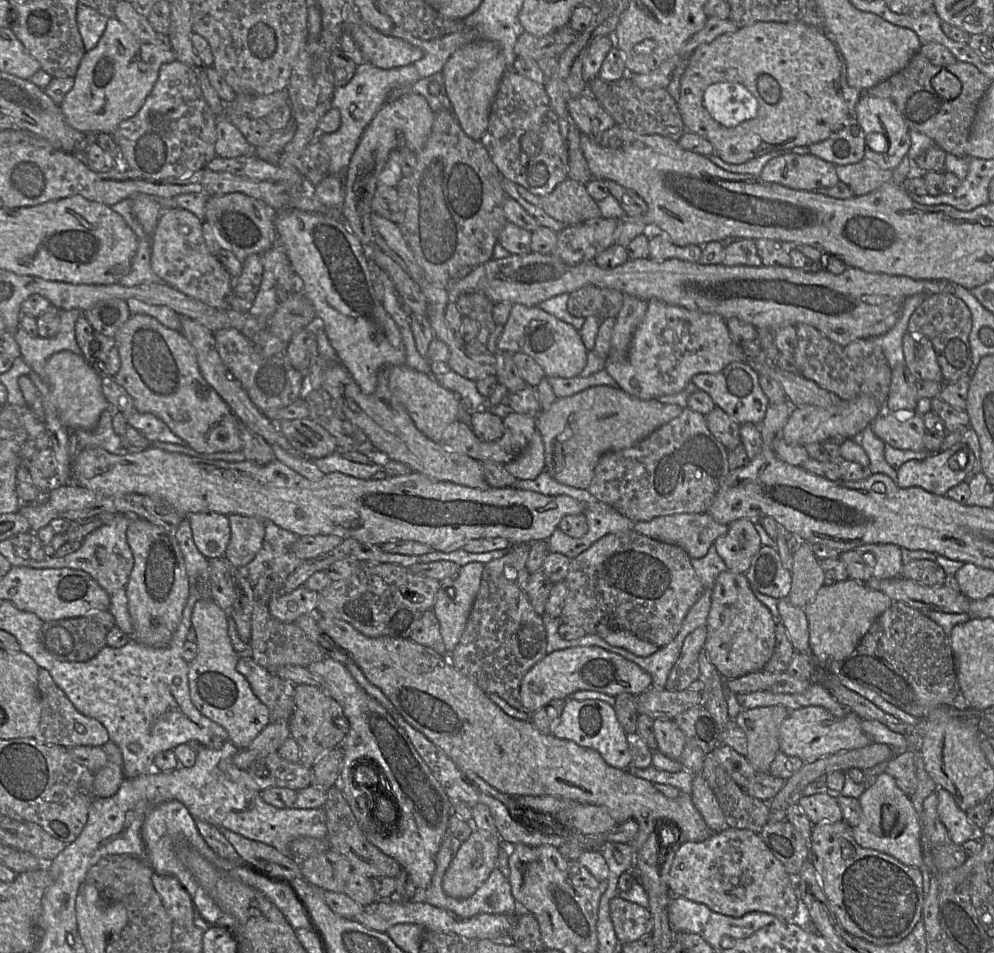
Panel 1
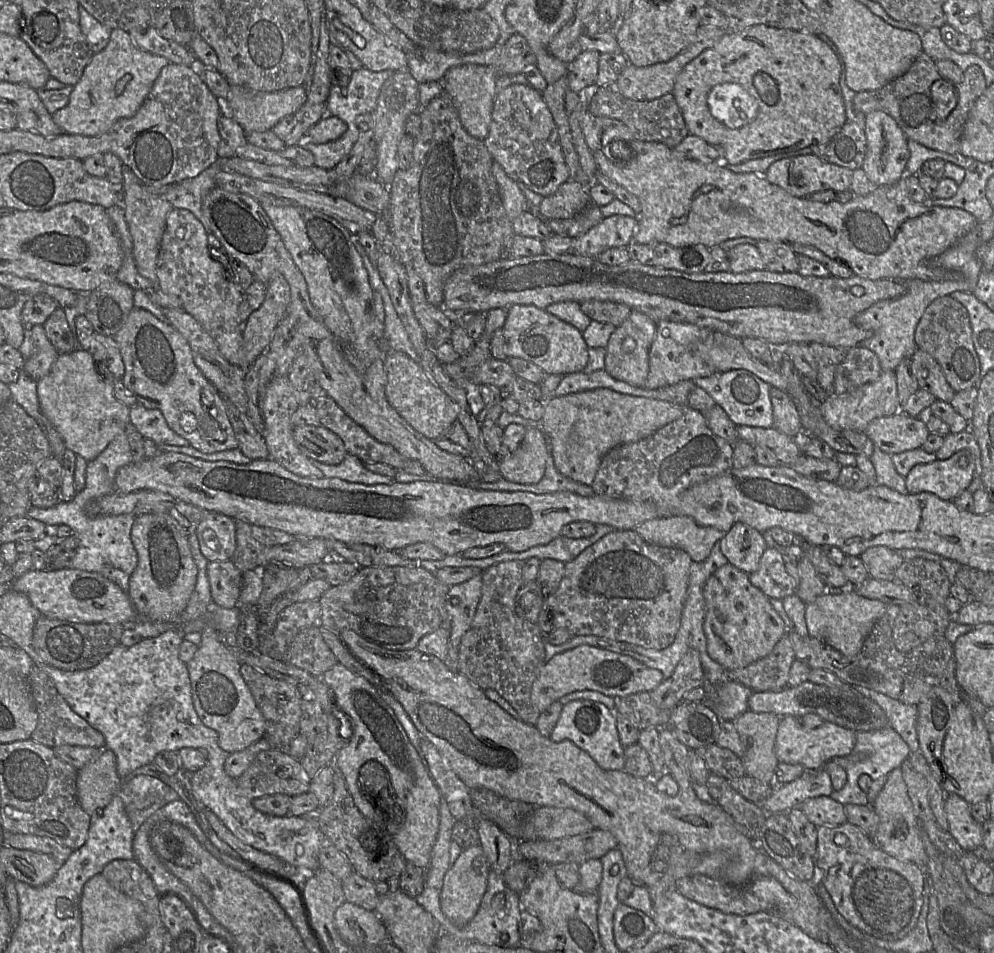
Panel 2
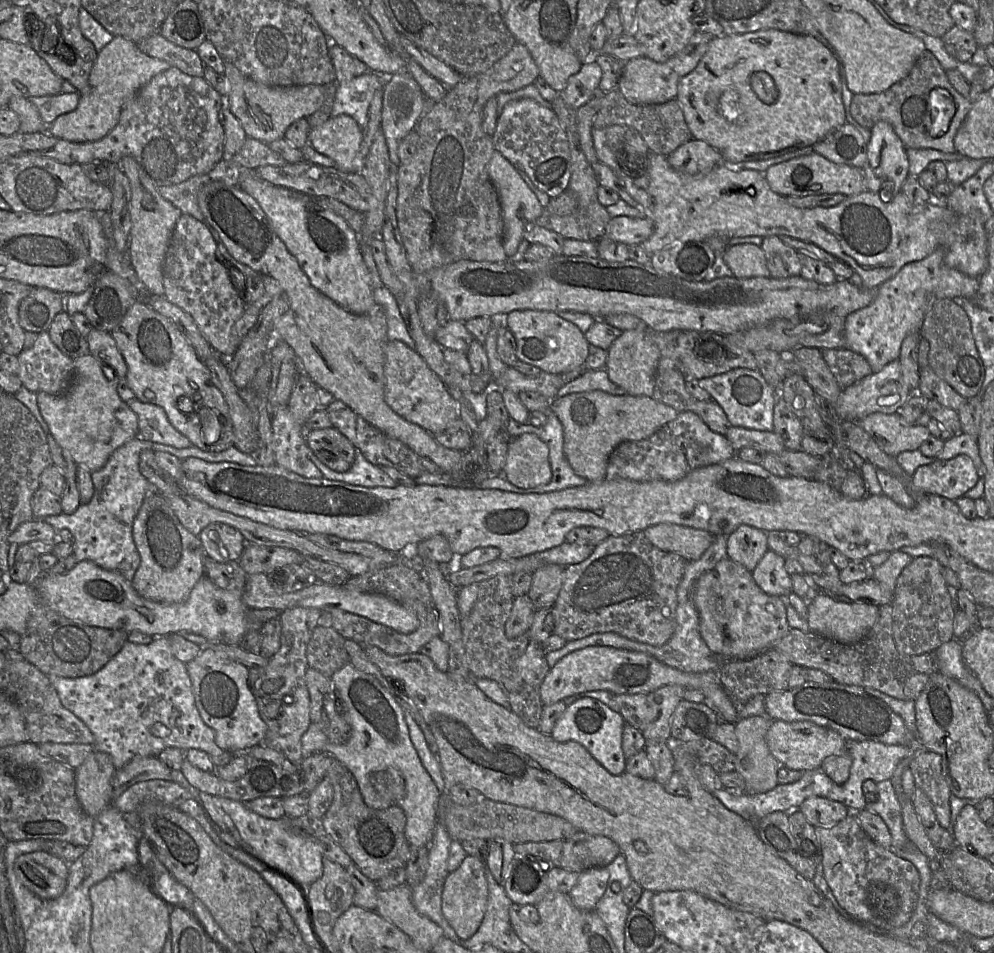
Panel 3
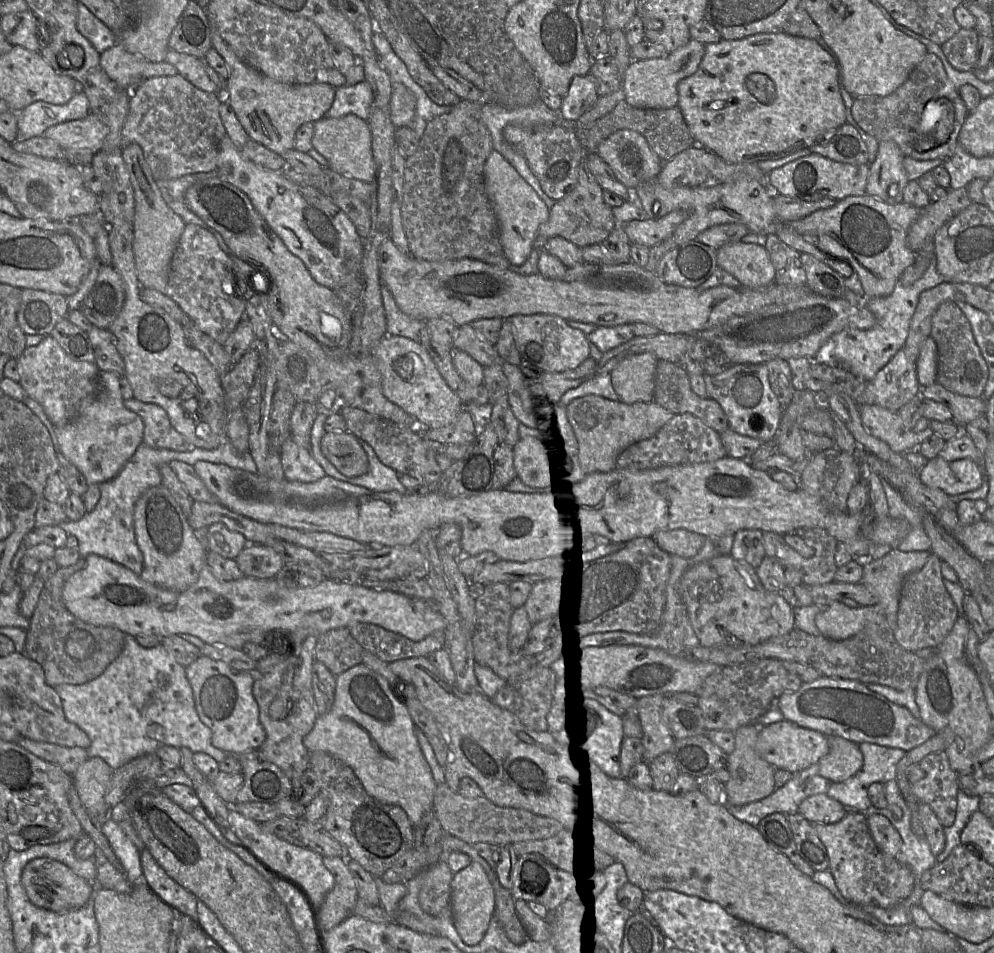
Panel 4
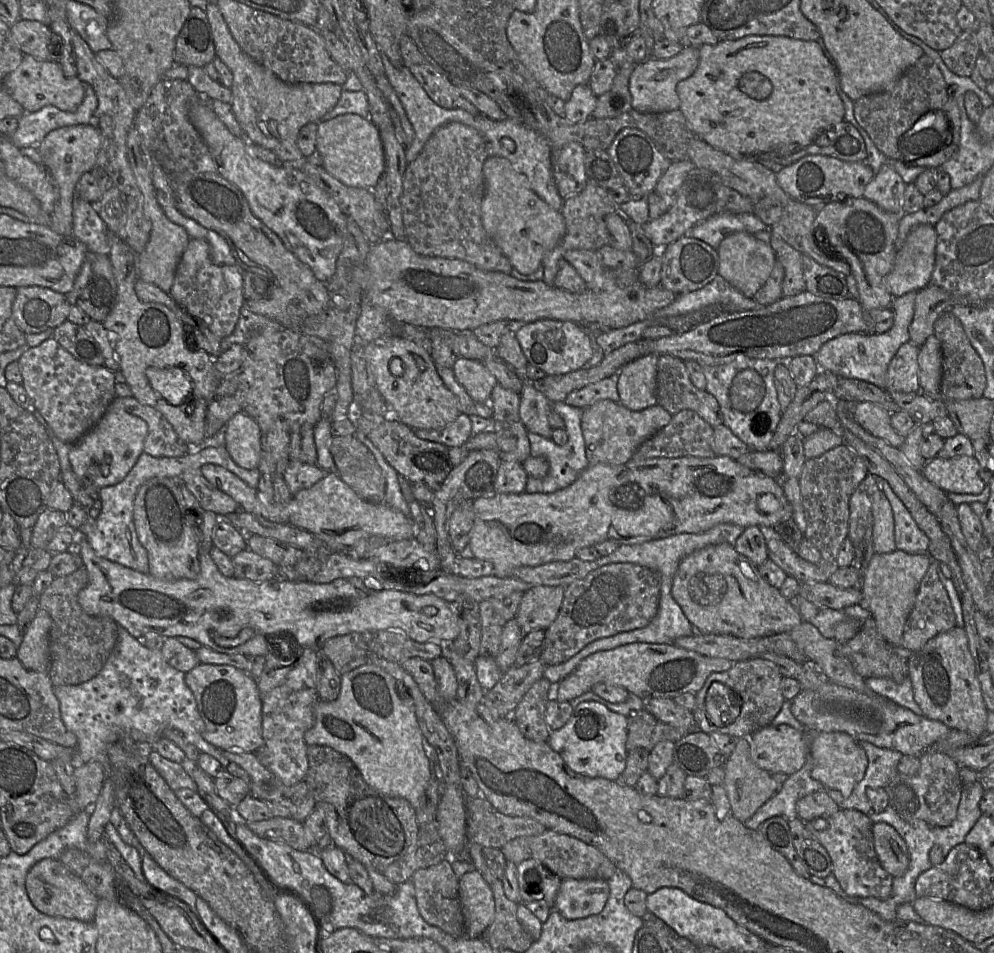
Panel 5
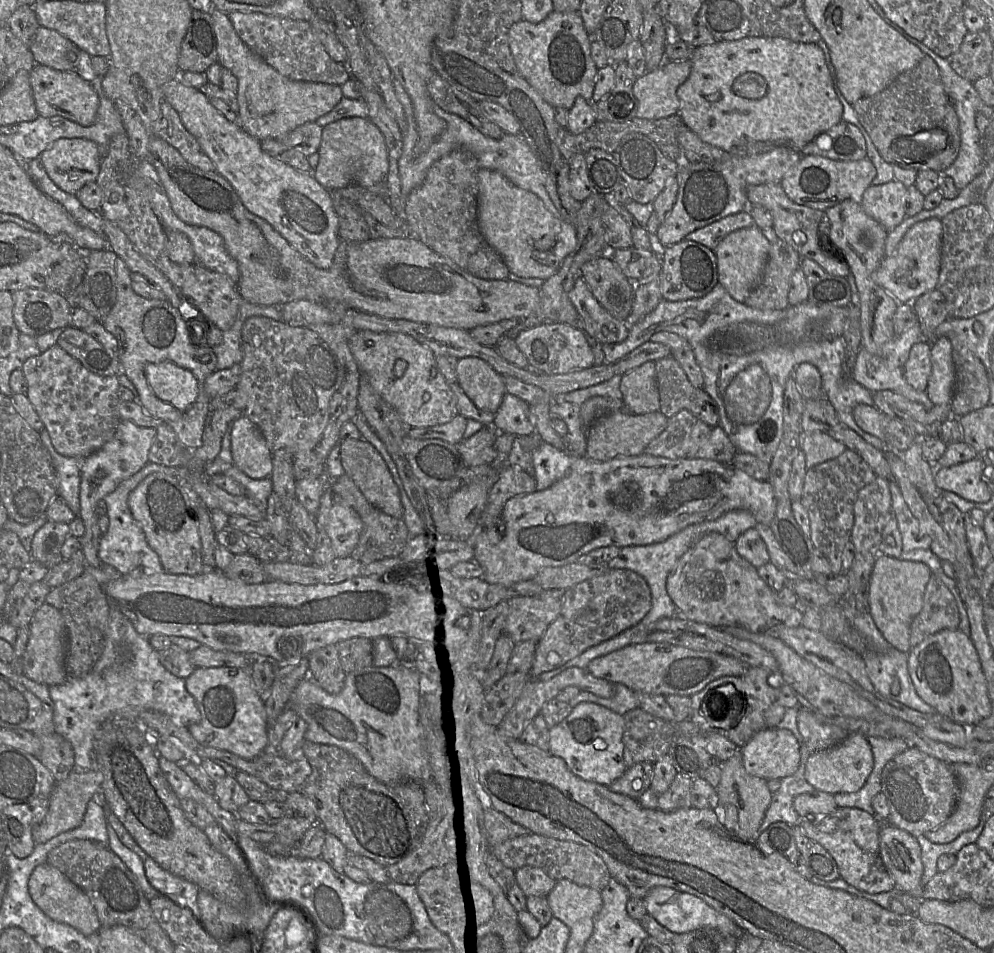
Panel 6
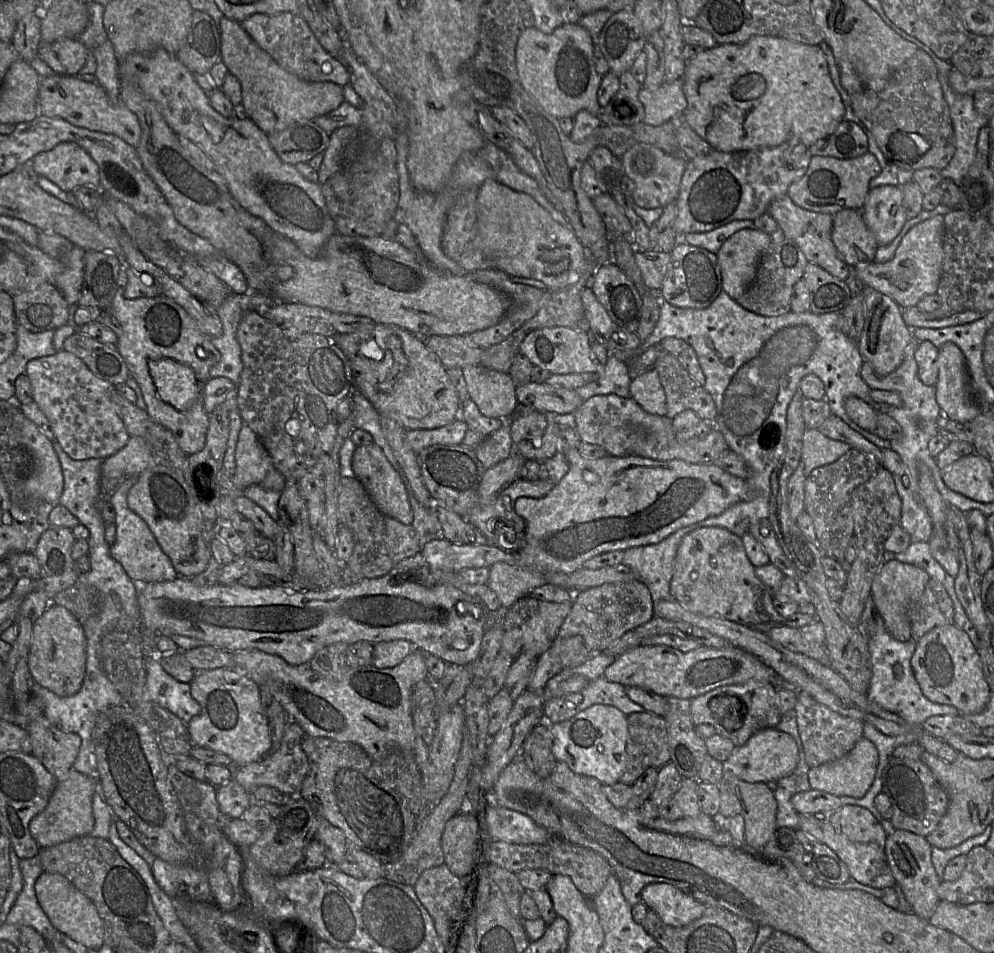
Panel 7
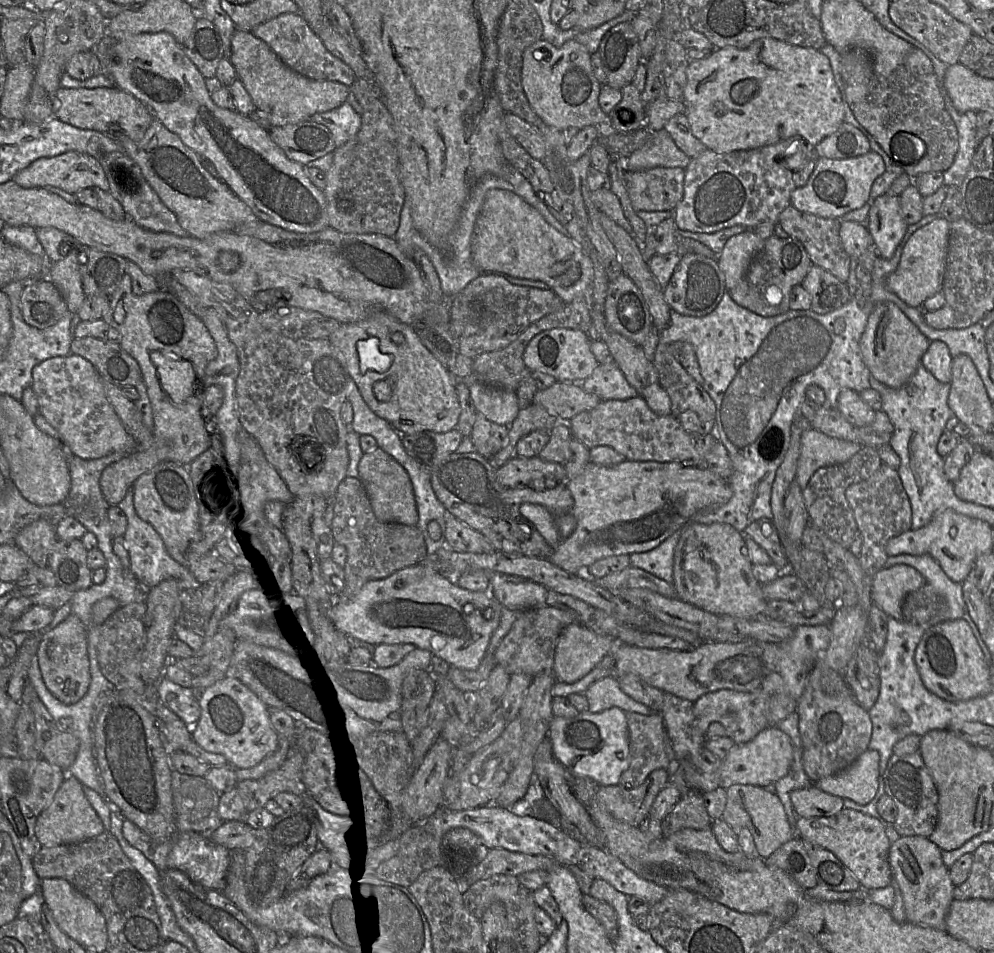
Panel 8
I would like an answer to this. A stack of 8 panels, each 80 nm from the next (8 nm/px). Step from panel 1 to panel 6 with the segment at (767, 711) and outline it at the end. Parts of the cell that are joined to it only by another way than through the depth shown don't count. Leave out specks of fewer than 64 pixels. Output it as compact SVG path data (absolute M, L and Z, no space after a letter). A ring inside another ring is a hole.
M741 750L731 758L722 762L722 776L716 787L719 804L734 805L738 812L738 832L734 832L743 840L756 843L760 835L760 826L771 803L773 793L768 787L767 780L750 775L744 768Z

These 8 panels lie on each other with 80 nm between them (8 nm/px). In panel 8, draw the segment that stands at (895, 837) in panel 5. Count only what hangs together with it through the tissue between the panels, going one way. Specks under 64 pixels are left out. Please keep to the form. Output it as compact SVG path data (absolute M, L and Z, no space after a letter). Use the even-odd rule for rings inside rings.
M901 836L889 848L889 863L893 882L897 883L902 893L906 921L946 931L945 918L954 900L955 886L941 853L942 850L926 837Z

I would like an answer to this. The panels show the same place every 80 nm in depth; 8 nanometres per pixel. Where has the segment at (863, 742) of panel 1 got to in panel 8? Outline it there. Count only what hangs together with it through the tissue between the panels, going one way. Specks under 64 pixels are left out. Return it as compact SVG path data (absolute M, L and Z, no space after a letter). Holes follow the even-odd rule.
M772 725L762 730L752 740L744 744L735 744L727 756L721 760L721 764L715 772L685 771L684 778L691 789L700 793L710 792L717 788L727 789L734 784L763 787L775 783L787 775L792 760L793 745L791 738L778 729L776 725Z

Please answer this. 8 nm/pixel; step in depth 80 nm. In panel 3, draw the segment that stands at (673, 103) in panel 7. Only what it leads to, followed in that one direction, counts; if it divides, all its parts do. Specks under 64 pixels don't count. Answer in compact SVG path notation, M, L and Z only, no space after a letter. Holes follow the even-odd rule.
M696 31L681 51L664 62L656 62L648 57L626 61L618 82L620 92L628 102L637 105L660 104L676 99L680 79L696 68L713 38L710 33Z

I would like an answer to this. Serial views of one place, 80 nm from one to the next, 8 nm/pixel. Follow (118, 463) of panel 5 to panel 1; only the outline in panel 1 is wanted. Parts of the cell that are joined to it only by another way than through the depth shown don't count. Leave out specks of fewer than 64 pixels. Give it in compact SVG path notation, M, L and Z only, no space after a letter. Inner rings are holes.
M69 350L53 354L46 362L44 372L47 376L52 402L62 425L70 432L94 430L102 412L111 408L103 394L103 377L96 372L83 355L75 354Z

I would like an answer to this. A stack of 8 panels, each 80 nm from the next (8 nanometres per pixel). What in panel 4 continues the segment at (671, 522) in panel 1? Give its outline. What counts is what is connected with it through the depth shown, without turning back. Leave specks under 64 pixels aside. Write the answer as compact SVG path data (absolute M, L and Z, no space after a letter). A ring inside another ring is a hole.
M685 529L661 530L652 538L660 549L682 558L694 557L706 540L705 536Z

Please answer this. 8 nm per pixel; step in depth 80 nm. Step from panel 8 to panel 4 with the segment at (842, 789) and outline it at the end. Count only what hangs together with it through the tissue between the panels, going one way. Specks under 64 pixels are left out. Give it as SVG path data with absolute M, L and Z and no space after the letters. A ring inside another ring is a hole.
M829 736L829 752L818 761L819 774L840 783L859 772L863 766L863 754L858 745L839 736Z

